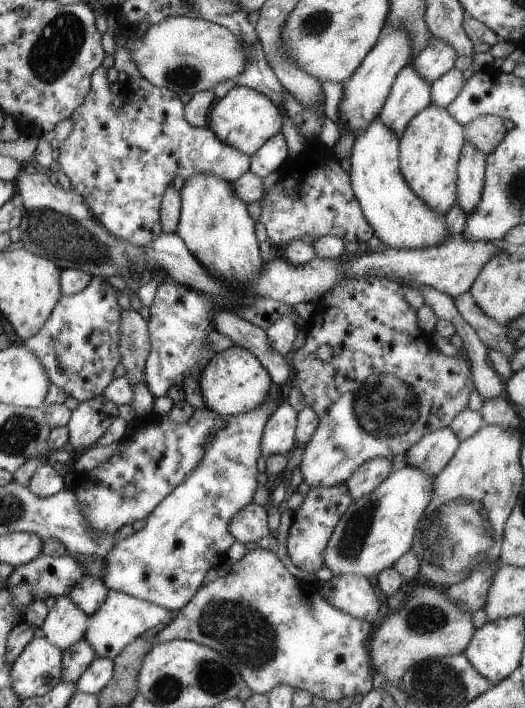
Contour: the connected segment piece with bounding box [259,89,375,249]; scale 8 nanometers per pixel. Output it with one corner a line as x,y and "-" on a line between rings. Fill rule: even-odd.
284,89
281,108
285,111
285,118
296,126
303,137
305,149
297,157
286,158
279,169
281,177
259,201
262,207
260,221
266,226
268,240
274,249
281,249
306,234
313,237
329,235
346,242
360,243
369,241
375,235
356,199
350,176
341,166
341,160
333,148
320,142
319,135
326,118
325,101
322,92
321,101
307,107
292,92

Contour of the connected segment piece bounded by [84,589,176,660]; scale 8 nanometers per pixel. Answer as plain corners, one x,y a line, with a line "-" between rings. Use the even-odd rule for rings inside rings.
113,589
109,590
108,597
103,606
90,616
90,627
85,635
85,640
94,648
98,657
114,659
122,650
138,639
144,632
162,623
167,623
176,616
156,604
132,597

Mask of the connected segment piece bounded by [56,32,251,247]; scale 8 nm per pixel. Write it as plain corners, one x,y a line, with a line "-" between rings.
118,32
114,36
114,41
116,41
116,52
114,52
114,69
120,72
125,72
129,80
122,85
122,90
119,94
114,95
110,91
110,83
108,81
108,69
104,68
102,65
94,70
91,77
91,88
88,97
85,102
78,106
77,110
70,116
75,121
74,130
67,140
61,143
56,143
60,148
60,156
58,156
58,162
62,166
61,172
65,173
74,185
74,192
83,198
85,204
89,207
90,213
98,220
98,223
112,236
118,238
120,241
126,242
128,245
134,247
146,247
149,246
156,238
159,238
163,234
163,227
161,224
161,200
163,198
163,193
166,191
167,185
173,182
176,175
180,175
184,180
188,179
194,173
207,173
212,175
217,175
218,177
223,177
225,180
230,182
236,181
242,174
250,171
251,166
251,156
245,154
238,150
237,147
231,146
230,144
225,144
220,138
210,129
210,128
197,128
191,126
185,118
184,104
180,100
181,96
171,92
167,88
161,88
153,86
142,74
139,72
136,62
133,60
131,53
129,52
127,46
127,40

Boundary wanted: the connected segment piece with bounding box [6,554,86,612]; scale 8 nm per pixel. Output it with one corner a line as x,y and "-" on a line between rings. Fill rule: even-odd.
42,554
30,563
14,568
14,572
6,580
13,593
15,604
24,612
25,607
35,599
46,601
50,596
58,598
61,595
68,595
85,575
83,567
72,555
52,557

